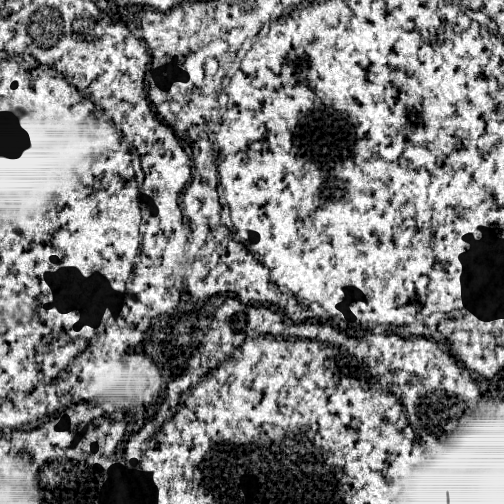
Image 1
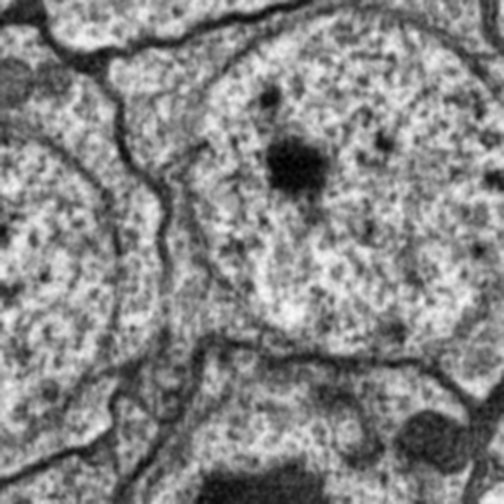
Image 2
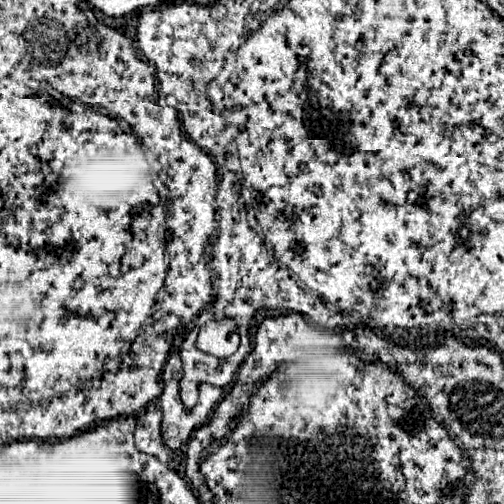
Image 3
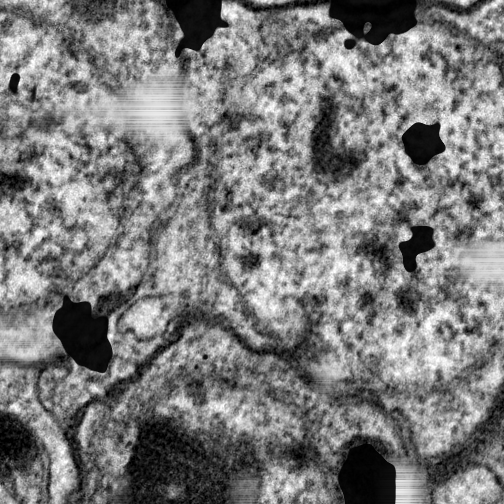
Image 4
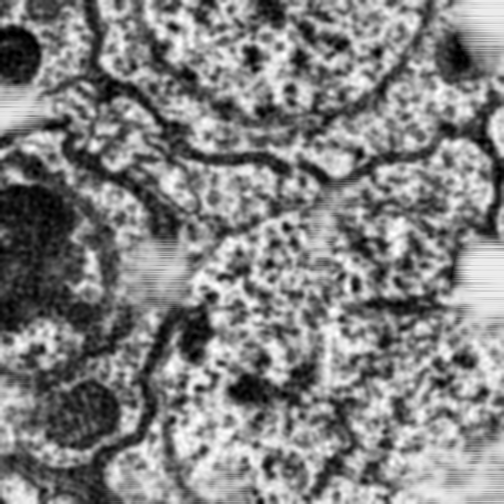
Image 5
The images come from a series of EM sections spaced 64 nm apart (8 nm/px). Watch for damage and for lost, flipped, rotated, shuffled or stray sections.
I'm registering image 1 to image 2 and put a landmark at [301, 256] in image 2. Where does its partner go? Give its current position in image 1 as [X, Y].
[320, 224]

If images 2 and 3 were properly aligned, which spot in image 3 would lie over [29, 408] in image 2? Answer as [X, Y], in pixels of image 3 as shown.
[81, 371]

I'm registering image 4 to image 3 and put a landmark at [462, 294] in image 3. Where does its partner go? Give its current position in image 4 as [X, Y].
[392, 353]

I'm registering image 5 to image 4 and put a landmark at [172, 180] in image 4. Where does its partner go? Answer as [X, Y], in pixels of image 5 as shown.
[304, 170]

